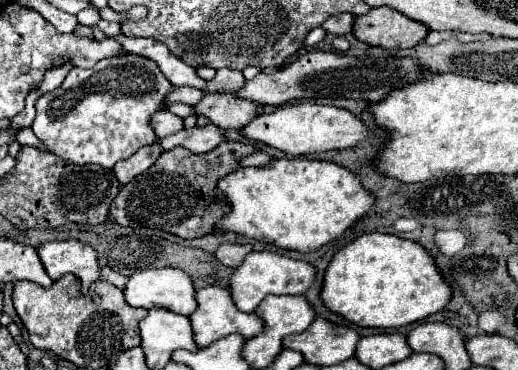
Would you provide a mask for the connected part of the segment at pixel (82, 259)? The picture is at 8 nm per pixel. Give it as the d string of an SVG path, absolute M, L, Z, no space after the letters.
M77 240L45 242L37 246L37 252L51 280L59 280L63 274L75 274L81 280L83 292L87 292L101 278L97 252L89 244Z

